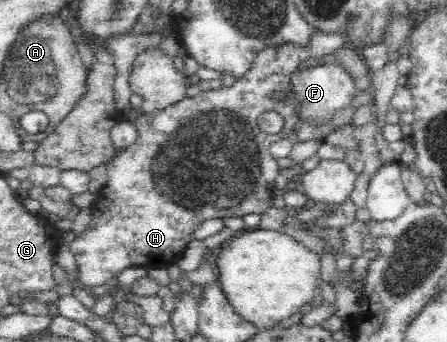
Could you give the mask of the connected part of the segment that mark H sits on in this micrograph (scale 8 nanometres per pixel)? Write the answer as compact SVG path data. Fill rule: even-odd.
M310 27L310 39L308 39L308 45L298 45L297 43L282 43L280 45L268 45L264 47L262 51L259 51L256 55L256 59L252 61L250 69L238 77L231 86L222 85L220 88L210 88L208 90L201 90L198 95L193 97L186 96L174 105L165 107L163 110L157 111L154 115L140 115L134 126L138 131L138 139L136 143L119 150L115 153L115 156L107 162L108 167L108 182L102 191L100 191L91 205L93 213L91 222L88 224L87 229L82 233L76 235L74 240L66 242L69 250L74 254L76 258L76 264L78 264L78 283L87 290L108 283L123 272L126 268L133 266L143 266L147 269L158 269L158 268L169 268L171 265L177 263L177 260L183 255L186 244L192 241L192 231L194 227L198 227L202 221L212 218L230 217L234 215L241 218L247 213L266 213L269 207L273 206L272 200L276 196L275 184L276 178L280 172L280 168L277 165L277 161L269 153L269 148L274 141L281 138L287 138L288 135L293 131L296 124L299 123L296 109L297 107L291 104L289 99L277 99L276 94L280 92L288 92L288 77L299 69L299 65L307 59L321 58L323 55L328 55L337 49L343 48L344 46L349 47L349 35L345 29L338 29L338 31L318 31L313 27ZM265 111L275 111L284 119L283 129L276 134L266 134L258 128L258 117Z

